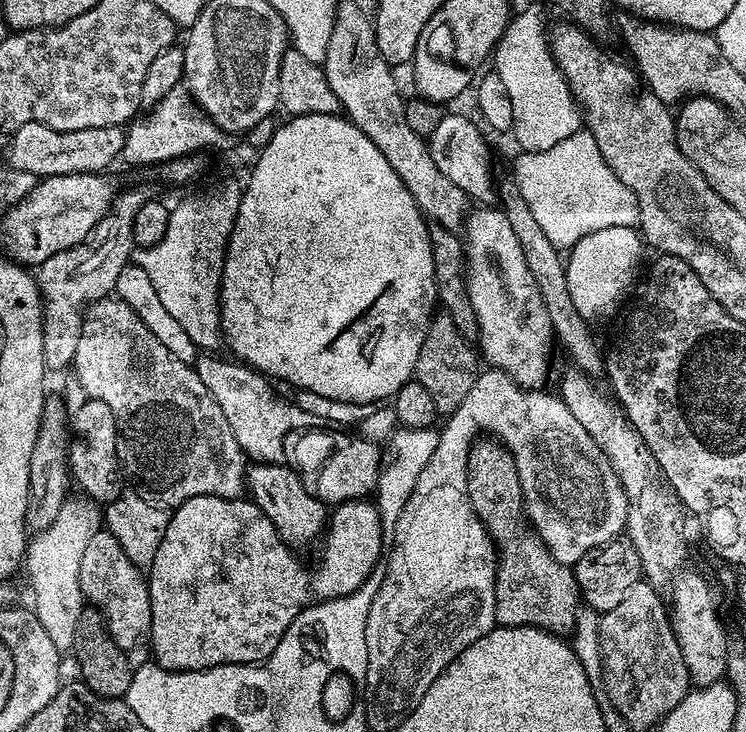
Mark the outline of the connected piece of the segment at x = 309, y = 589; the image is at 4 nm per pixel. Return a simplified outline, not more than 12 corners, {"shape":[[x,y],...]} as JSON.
{"shape":[[251,499],[176,505],[146,572],[171,672],[254,664],[386,548],[331,509],[312,573]]}

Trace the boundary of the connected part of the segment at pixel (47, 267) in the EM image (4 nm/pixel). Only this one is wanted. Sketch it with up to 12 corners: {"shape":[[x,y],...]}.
{"shape":[[121,191],[81,244],[35,269],[45,369],[71,369],[90,304],[134,251],[145,193]]}

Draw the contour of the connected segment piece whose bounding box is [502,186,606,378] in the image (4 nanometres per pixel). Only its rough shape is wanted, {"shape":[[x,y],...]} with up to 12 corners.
{"shape":[[516,187],[502,209],[575,367],[603,377],[589,321],[570,302],[561,249]]}

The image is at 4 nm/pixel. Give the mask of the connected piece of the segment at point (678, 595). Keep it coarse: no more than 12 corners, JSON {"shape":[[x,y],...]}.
{"shape":[[681,571],[672,629],[696,686],[725,679],[730,636],[711,586]]}

